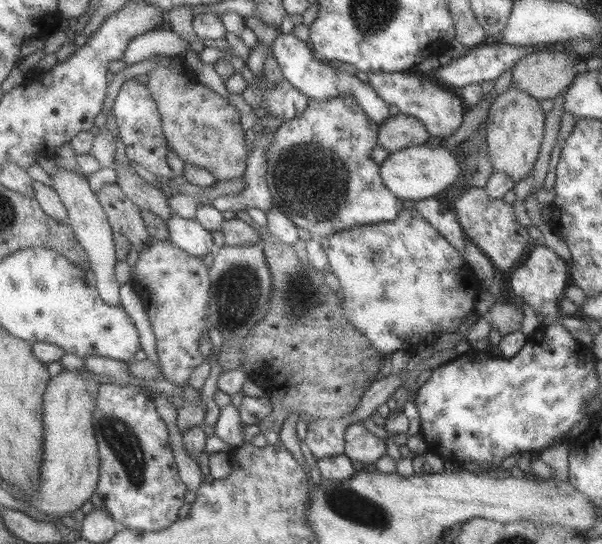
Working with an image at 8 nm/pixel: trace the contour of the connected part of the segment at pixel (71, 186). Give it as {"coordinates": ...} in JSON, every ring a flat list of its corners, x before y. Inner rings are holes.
{"coordinates":[[58,167,58,172,49,175,52,182,52,189,58,194,60,201,64,204,67,211,66,223,72,228,74,235,80,242,80,246,86,253,90,270,96,278,96,292,99,299,111,305,114,308,120,308,120,297,118,297,119,284,115,281,114,264,116,257,114,256,114,243,110,232,110,224,106,219,104,210,99,204,94,193,88,188,85,177,76,175,73,171,66,171]]}

